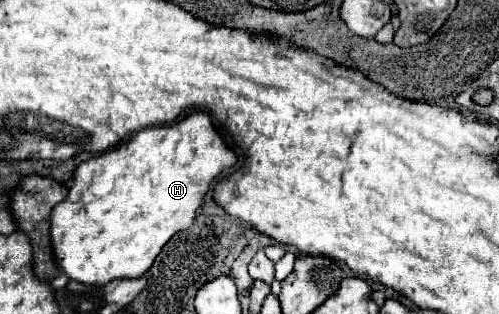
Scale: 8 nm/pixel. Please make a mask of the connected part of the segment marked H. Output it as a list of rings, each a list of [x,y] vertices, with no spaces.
[[[195,110],[179,124],[145,128],[123,146],[79,164],[73,172],[67,198],[53,206],[49,214],[51,248],[57,270],[69,280],[89,286],[103,286],[121,278],[141,278],[151,268],[165,242],[175,232],[193,224],[195,210],[201,206],[209,184],[235,162],[235,152],[221,140],[209,114]]]

